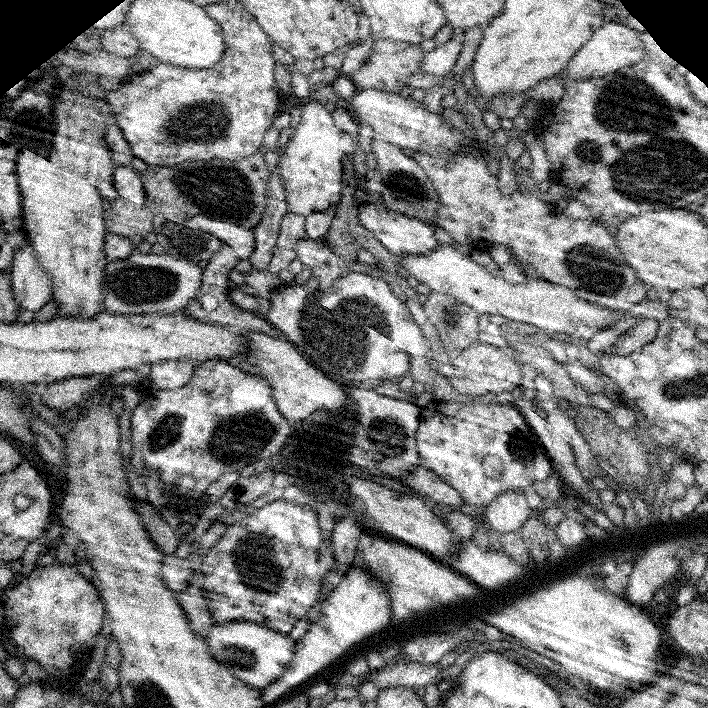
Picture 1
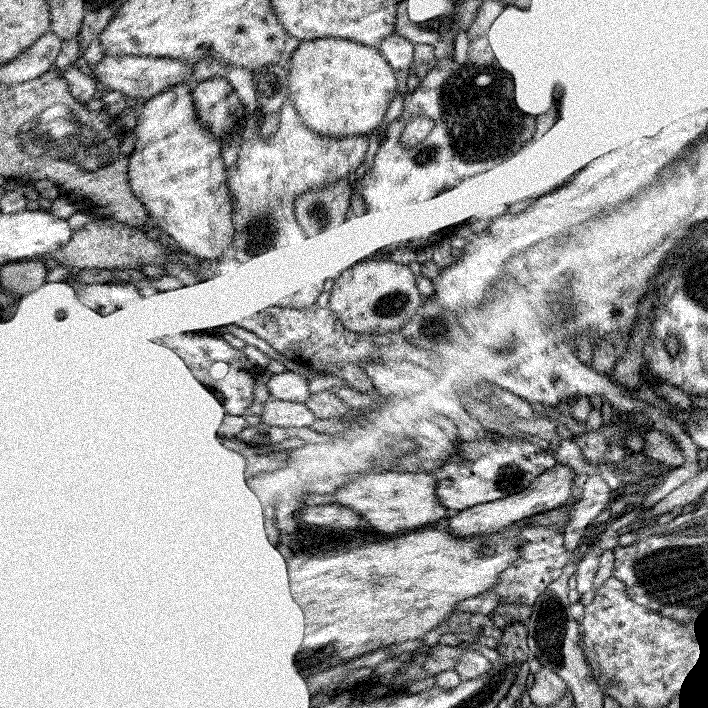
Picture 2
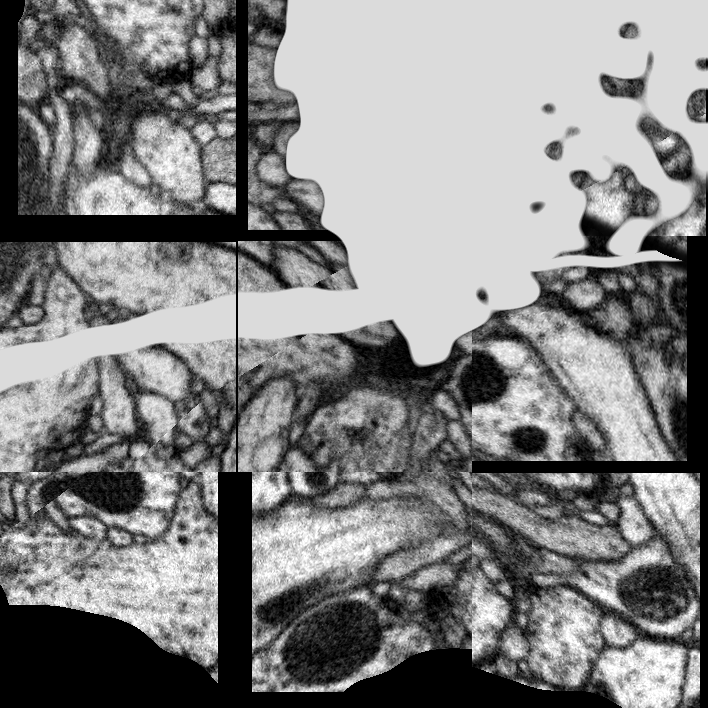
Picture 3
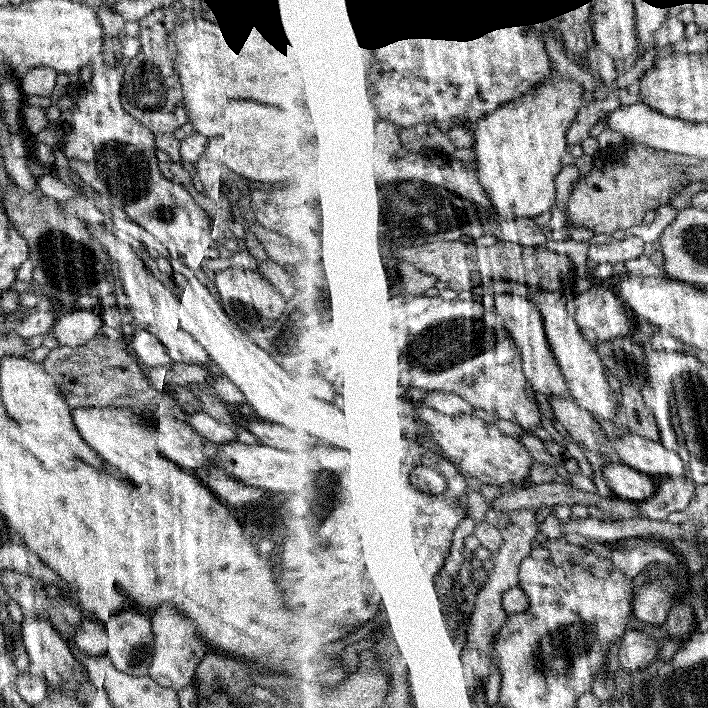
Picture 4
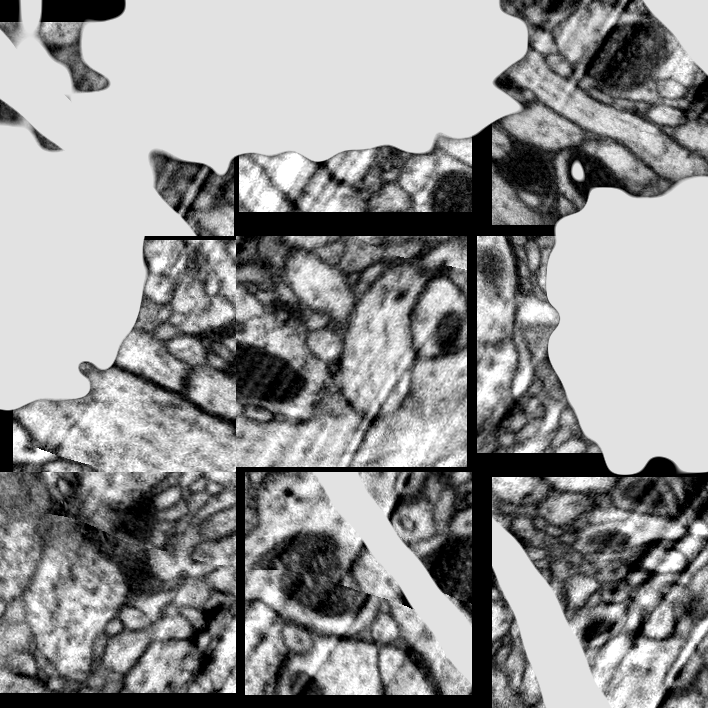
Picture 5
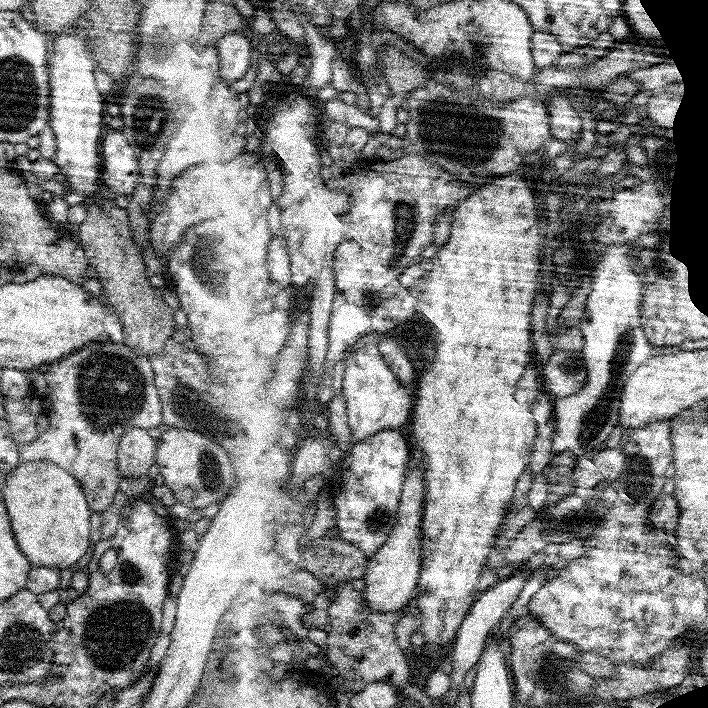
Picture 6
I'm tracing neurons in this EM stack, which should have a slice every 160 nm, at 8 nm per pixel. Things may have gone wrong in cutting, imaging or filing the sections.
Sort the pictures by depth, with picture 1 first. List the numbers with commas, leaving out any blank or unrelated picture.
1, 3, 5, 4, 6, 2

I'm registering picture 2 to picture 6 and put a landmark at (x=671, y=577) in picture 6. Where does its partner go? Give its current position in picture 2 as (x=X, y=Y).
(x=615, y=699)

